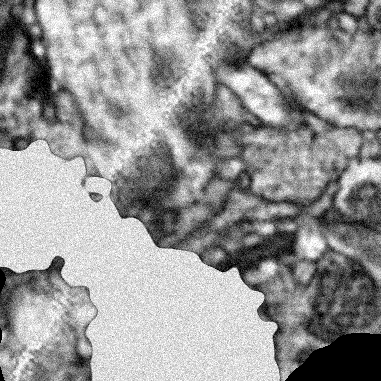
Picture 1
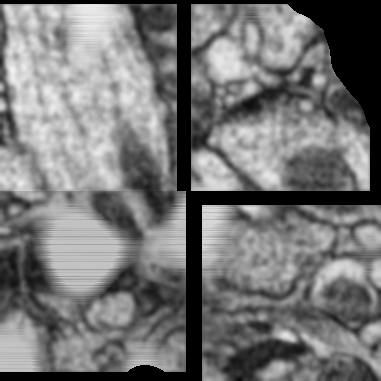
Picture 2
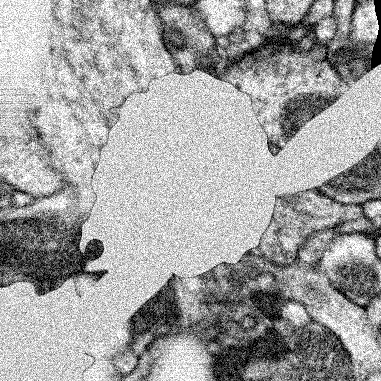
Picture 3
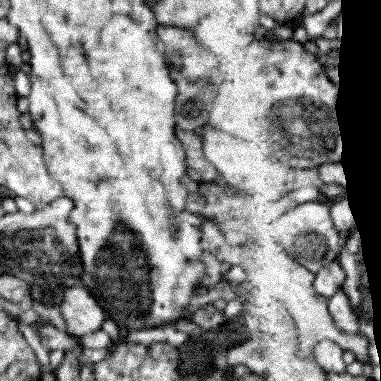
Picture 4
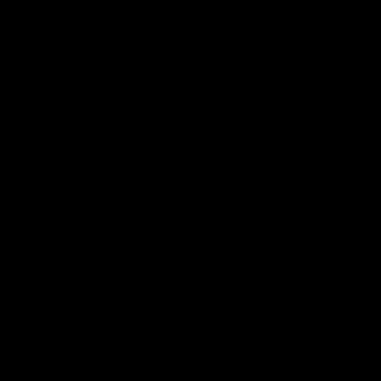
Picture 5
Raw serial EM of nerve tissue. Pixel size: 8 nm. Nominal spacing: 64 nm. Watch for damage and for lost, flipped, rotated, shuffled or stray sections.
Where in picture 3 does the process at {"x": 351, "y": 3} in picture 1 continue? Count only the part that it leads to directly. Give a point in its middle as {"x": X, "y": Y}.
{"x": 325, "y": 31}

